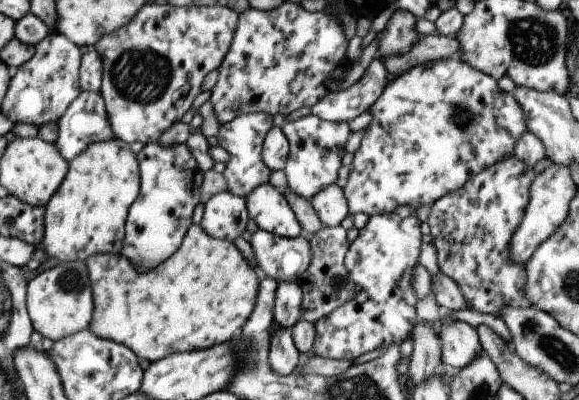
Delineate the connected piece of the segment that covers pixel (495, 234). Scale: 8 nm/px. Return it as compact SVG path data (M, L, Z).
M513 156L480 170L458 189L446 192L430 206L426 223L435 249L438 270L448 276L461 291L466 306L486 315L499 317L503 307L529 307L530 302L524 295L526 272L524 264L508 259L509 241L519 226L528 201L528 190L534 177L533 169Z

